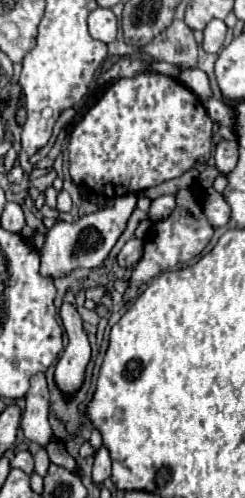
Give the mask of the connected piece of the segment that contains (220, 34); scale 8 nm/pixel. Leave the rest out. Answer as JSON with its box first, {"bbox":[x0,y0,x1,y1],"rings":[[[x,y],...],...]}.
{"bbox":[202,19,226,53],"rings":[[[212,19],[204,29],[204,41],[202,47],[206,53],[218,53],[226,37],[226,25],[220,19]]]}

